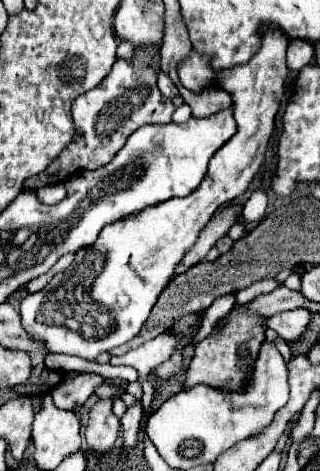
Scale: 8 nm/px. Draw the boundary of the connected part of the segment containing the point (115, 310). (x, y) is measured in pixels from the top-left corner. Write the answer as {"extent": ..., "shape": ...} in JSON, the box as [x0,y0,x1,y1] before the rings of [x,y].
{"extent":[23,33,289,359],"shape":[[[265,33],[259,53],[239,67],[213,71],[209,59],[201,57],[197,51],[179,65],[179,79],[187,89],[201,91],[209,85],[209,79],[217,79],[221,89],[233,95],[237,133],[213,155],[209,171],[197,191],[187,197],[167,199],[165,203],[157,203],[137,215],[111,223],[101,231],[93,247],[83,247],[75,253],[75,263],[67,271],[57,273],[45,289],[23,299],[23,327],[35,339],[45,341],[51,353],[97,359],[103,351],[127,343],[141,331],[161,291],[175,279],[177,263],[181,263],[193,247],[193,241],[197,241],[213,213],[243,195],[259,171],[285,93],[283,85],[289,73],[285,51],[285,35]]]}

